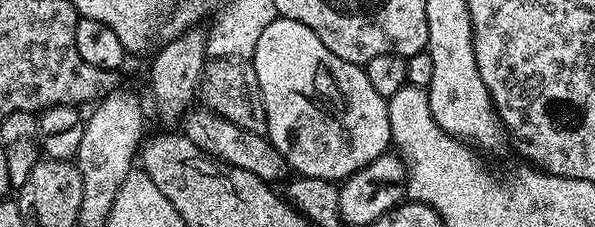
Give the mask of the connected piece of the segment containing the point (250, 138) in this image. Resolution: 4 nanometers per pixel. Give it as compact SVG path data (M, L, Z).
M207 107L200 109L189 108L182 118L183 136L194 143L194 147L206 154L208 157L218 159L230 167L238 167L242 171L250 171L250 175L258 175L258 179L269 183L276 183L283 173L286 173L286 166L283 155L272 146L263 133L246 131L238 127L238 123L230 123L230 119L222 119L222 115L212 112Z

